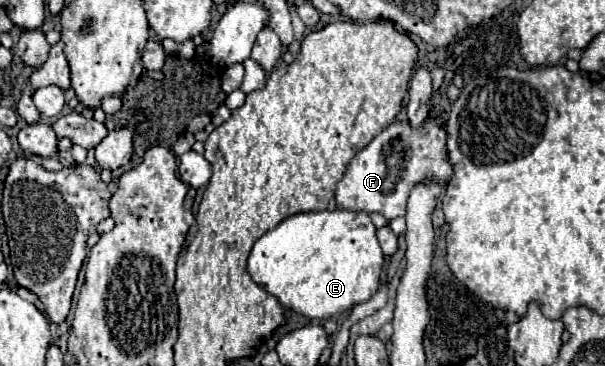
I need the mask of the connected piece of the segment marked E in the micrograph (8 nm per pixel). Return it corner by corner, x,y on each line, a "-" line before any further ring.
350,210
294,214
280,222
274,230
268,230
264,236
260,236
248,256
248,272
260,288
276,296
284,308
316,320
326,320
330,316
342,314
356,304
370,300
370,296
380,286
382,264
384,254
376,240
376,226
366,212

